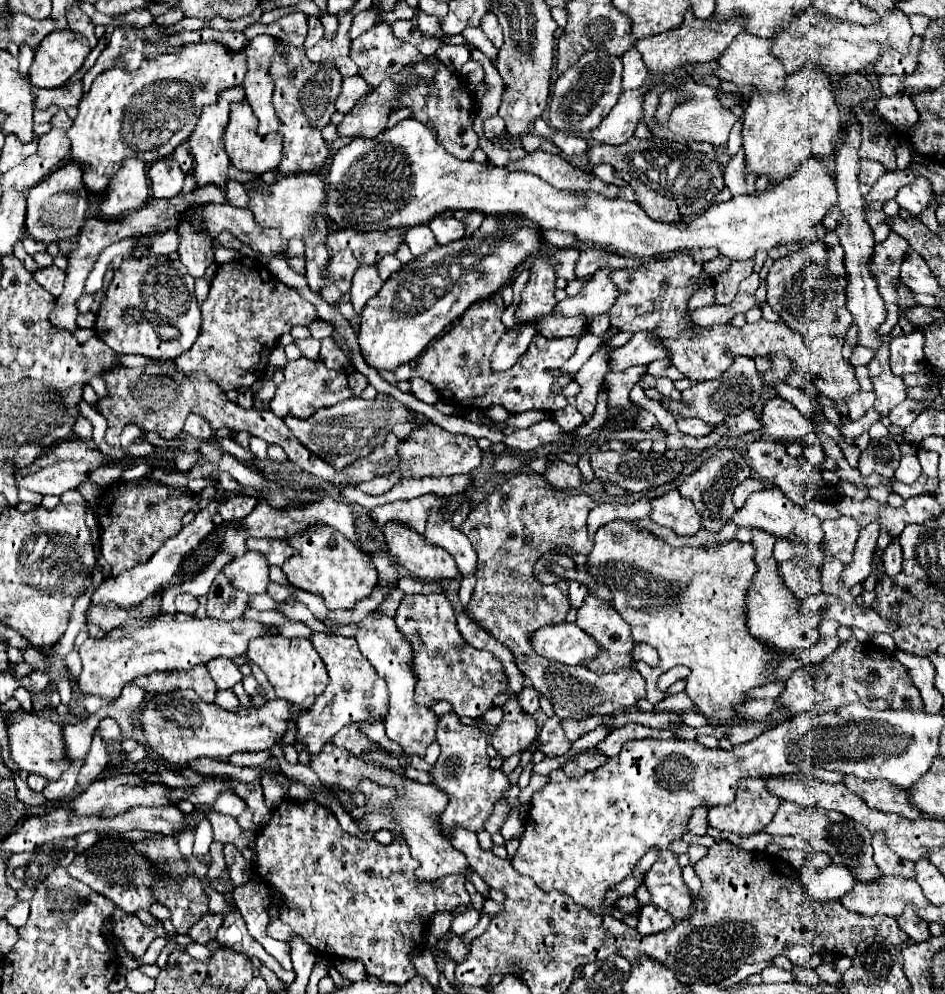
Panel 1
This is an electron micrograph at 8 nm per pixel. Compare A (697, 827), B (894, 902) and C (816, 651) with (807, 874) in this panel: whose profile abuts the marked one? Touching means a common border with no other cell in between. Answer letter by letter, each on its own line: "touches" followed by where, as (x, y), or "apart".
A: apart
B: touches (847, 891)
C: apart

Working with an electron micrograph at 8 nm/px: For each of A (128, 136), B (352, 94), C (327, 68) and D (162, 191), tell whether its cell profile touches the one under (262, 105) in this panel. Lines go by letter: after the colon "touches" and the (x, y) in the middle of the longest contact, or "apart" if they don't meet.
A: touches (247, 68)
B: apart
C: touches (274, 87)
D: apart

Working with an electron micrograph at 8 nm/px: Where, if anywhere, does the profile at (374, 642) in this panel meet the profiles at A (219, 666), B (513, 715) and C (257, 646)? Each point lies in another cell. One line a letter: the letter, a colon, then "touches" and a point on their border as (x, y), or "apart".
A: apart
B: apart
C: apart

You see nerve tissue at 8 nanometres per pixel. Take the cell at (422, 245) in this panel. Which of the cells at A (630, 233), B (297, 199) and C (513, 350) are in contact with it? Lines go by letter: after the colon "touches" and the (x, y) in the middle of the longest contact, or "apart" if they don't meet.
A: touches (416, 224)
B: apart
C: apart

